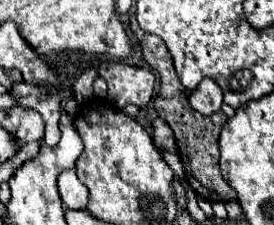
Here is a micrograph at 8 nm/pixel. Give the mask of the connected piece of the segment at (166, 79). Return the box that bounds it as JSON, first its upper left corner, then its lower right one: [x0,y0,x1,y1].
[131,17,237,203]

